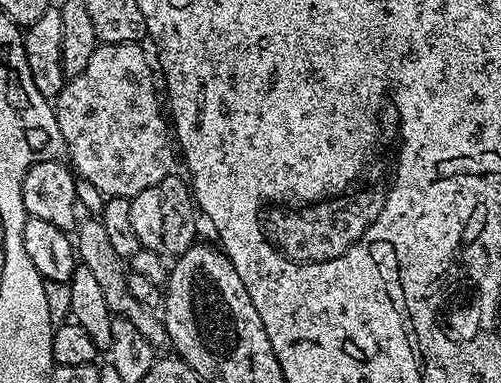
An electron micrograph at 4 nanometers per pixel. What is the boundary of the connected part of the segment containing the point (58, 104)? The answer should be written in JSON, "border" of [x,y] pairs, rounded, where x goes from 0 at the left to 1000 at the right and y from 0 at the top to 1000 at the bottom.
{"border":[[[277,110],[200,112],[172,180],[164,180],[156,201],[136,206],[124,243],[108,261],[132,405],[144,413],[142,444],[188,496],[202,499],[208,514],[261,514],[283,504],[283,493],[317,488],[319,475],[347,446],[347,363],[339,350],[339,321],[321,251],[319,258],[311,251],[311,217],[303,209],[295,144],[279,120]]]}

